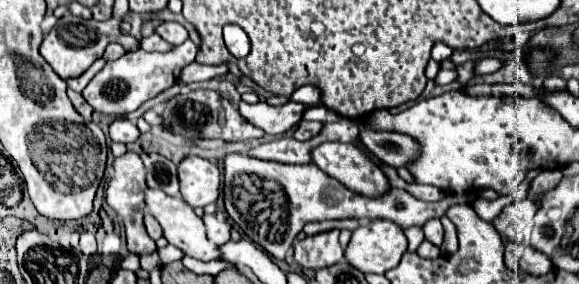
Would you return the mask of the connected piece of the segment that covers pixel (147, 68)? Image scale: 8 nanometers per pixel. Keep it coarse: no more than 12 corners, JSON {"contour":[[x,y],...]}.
{"contour":[[127,52],[83,90],[93,110],[119,116],[179,80],[197,56]]}

